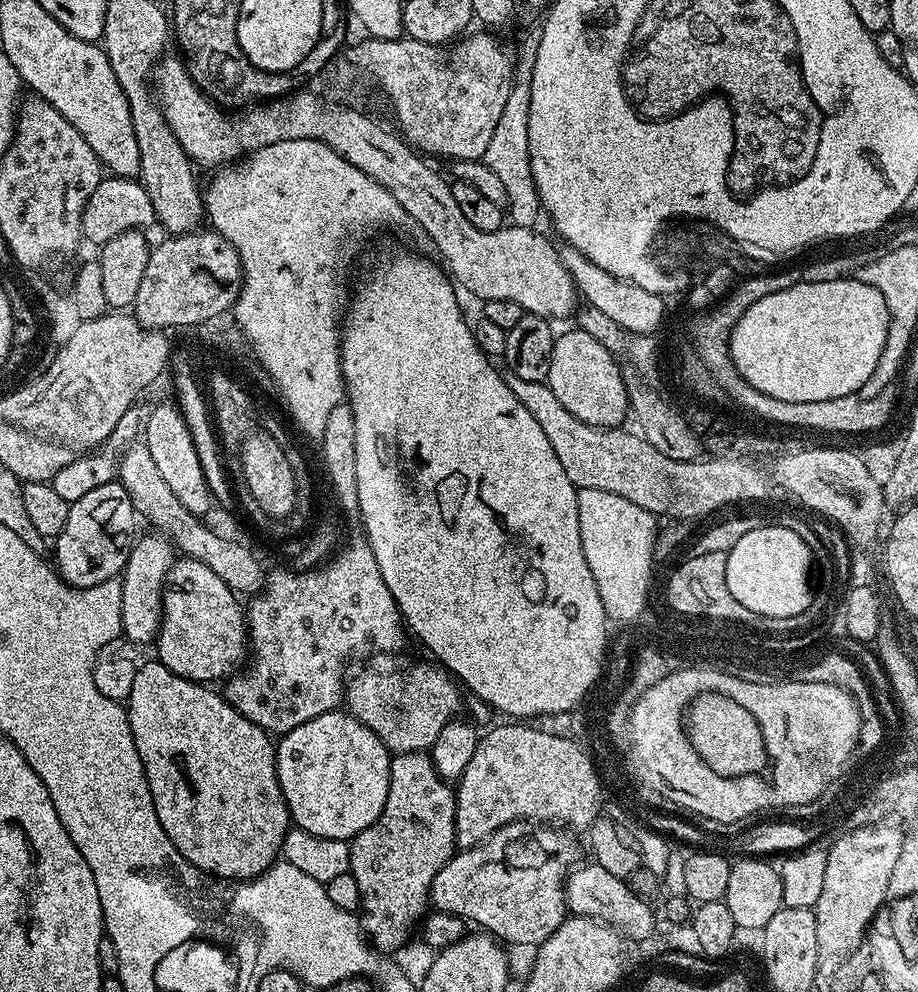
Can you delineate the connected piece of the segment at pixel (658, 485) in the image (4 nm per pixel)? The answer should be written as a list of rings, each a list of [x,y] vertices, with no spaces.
[[[509,375],[507,382],[510,390],[514,390],[514,399],[526,406],[538,426],[542,426],[542,434],[546,434],[554,454],[558,454],[566,478],[570,478],[577,490],[589,488],[618,494],[660,518],[684,512],[684,519],[695,520],[730,506],[728,490],[722,486],[728,474],[716,474],[716,464],[710,466],[710,458],[695,461],[666,458],[666,454],[658,454],[635,431],[623,432],[625,429],[620,426],[599,428],[583,424],[554,398],[554,390],[550,390],[547,382],[522,382],[522,378],[514,375]]]

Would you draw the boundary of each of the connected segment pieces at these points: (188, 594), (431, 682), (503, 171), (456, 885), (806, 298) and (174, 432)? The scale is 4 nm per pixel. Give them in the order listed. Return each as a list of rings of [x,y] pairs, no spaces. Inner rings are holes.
[[[177,559],[164,585],[164,614],[154,641],[160,663],[174,674],[197,682],[223,681],[233,675],[250,652],[246,612],[236,600],[237,593],[206,562]]]
[[[412,664],[401,672],[368,668],[347,681],[347,711],[375,734],[388,747],[389,753],[431,749],[438,734],[442,734],[442,726],[451,724],[459,713],[456,711],[460,708],[461,689],[457,681],[443,667],[432,664]]]
[[[534,16],[523,30],[520,40],[514,47],[513,76],[511,90],[506,100],[505,109],[502,110],[501,119],[489,145],[483,162],[494,174],[501,179],[502,186],[506,188],[508,203],[506,214],[509,221],[517,228],[531,228],[536,226],[538,216],[542,214],[542,205],[537,194],[536,183],[530,170],[529,154],[529,108],[530,90],[533,88],[534,65],[538,58],[539,43],[545,29],[543,17]]]
[[[515,820],[502,826],[475,848],[460,850],[438,870],[432,883],[430,904],[435,911],[464,917],[465,921],[481,924],[485,933],[508,944],[544,943],[566,919],[564,882],[573,867],[572,840],[560,826],[540,826],[526,820]]]
[[[858,279],[812,280],[755,302],[738,319],[729,338],[729,350],[738,374],[755,390],[785,402],[819,402],[859,393],[862,384],[874,373],[886,346],[888,311],[879,287]]]
[[[175,403],[160,404],[149,418],[147,416],[142,428],[142,440],[148,445],[150,454],[154,457],[154,463],[162,474],[162,479],[168,483],[170,490],[174,490],[174,498],[178,498],[178,502],[186,510],[190,510],[190,514],[201,518],[207,517],[207,512],[214,508],[213,497],[198,460],[198,451],[194,446],[192,432]]]

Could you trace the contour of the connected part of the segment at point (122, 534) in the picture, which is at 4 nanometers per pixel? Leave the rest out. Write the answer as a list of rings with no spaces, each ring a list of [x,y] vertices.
[[[119,482],[98,486],[98,490],[90,490],[90,494],[71,501],[66,526],[62,526],[54,538],[54,568],[60,579],[71,588],[89,588],[117,579],[124,571],[138,536],[136,520],[136,507],[124,485]]]

